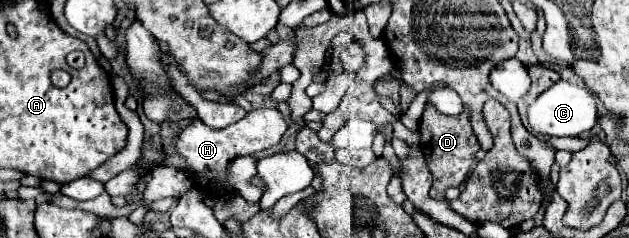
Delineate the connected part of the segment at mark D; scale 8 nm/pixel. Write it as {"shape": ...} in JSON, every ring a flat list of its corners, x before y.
{"shape":[[426,104,424,108,424,114,420,118,420,134,422,134,422,150,426,154,430,172,434,176,434,184,430,192,432,192,432,198,442,200,448,188,460,186,466,180,470,166,474,164,474,154,480,150,480,144,470,128,466,110,458,116,446,116,438,112,438,108,432,104]]}

